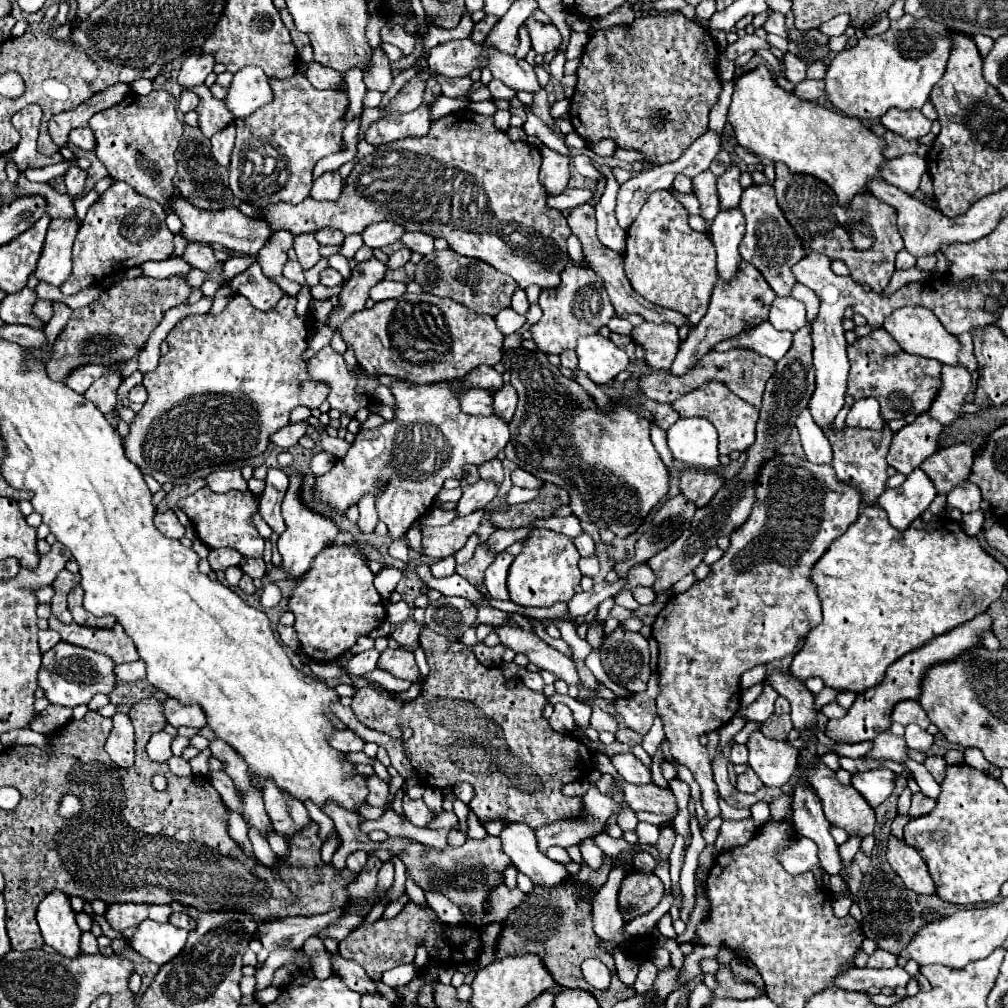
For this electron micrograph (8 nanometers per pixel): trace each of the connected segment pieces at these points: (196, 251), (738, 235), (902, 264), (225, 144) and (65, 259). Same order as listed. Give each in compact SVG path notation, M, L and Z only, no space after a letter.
M190 243L182 255L188 263L192 263L192 267L200 269L202 273L206 273L206 281L202 285L202 291L206 297L214 297L214 293L224 287L224 279L221 277L223 265L215 258L214 251L204 245L204 243Z
M740 207L720 209L720 213L712 221L712 243L718 255L718 273L726 281L730 281L736 275L738 263L742 261L738 253L742 237L744 237L742 209Z
M902 249L896 257L896 269L910 269L916 265L916 257L912 257L906 249Z
M232 121L222 131L218 131L214 137L210 137L212 153L214 153L216 161L220 161L220 165L224 165L224 167L228 167L228 157L230 157L232 147L234 147L234 135L236 135L236 127Z
M76 215L72 219L52 219L42 257L36 267L36 277L40 281L48 281L56 287L60 287L72 271L72 243L80 229L80 223Z

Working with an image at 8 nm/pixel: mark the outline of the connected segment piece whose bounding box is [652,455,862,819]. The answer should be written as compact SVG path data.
M774 455L760 467L752 513L748 521L732 533L724 557L712 565L706 579L696 581L686 593L672 595L666 607L656 615L652 625L652 635L660 645L660 695L656 699L656 709L662 717L674 761L688 767L700 783L706 819L720 815L720 795L712 777L706 747L700 745L698 739L704 733L724 727L736 715L740 707L738 681L744 671L794 655L800 639L820 623L820 599L816 599L816 587L810 581L812 567L826 553L830 543L846 533L846 529L858 519L860 507L860 491L854 485L838 481L830 465L816 465L796 455Z

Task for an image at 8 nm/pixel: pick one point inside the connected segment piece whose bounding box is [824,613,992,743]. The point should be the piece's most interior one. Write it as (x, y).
(870, 714)

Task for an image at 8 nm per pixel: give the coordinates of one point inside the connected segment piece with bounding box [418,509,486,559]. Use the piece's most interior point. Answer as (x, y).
(438, 542)

